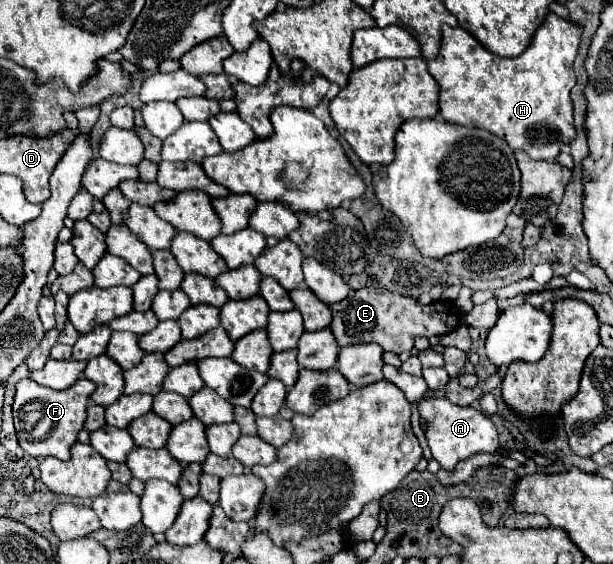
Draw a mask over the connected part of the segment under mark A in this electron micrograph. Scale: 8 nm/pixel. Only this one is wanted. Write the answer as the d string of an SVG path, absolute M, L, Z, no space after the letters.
M424 399L418 403L420 419L424 419L424 435L432 451L432 459L440 463L442 469L452 469L458 461L464 461L476 453L494 453L498 449L498 431L494 423L474 407L460 407L448 399Z

